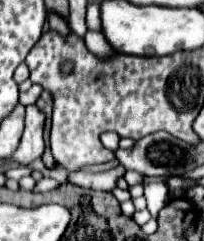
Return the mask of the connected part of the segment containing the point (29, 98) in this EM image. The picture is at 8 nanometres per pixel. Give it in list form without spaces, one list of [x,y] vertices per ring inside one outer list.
[[[33,84],[33,86],[31,86],[31,88],[27,90],[27,92],[19,94],[19,102],[21,102],[23,106],[29,106],[29,104],[35,104],[41,92],[43,92],[43,88],[41,88],[41,86],[37,86],[37,84]]]

